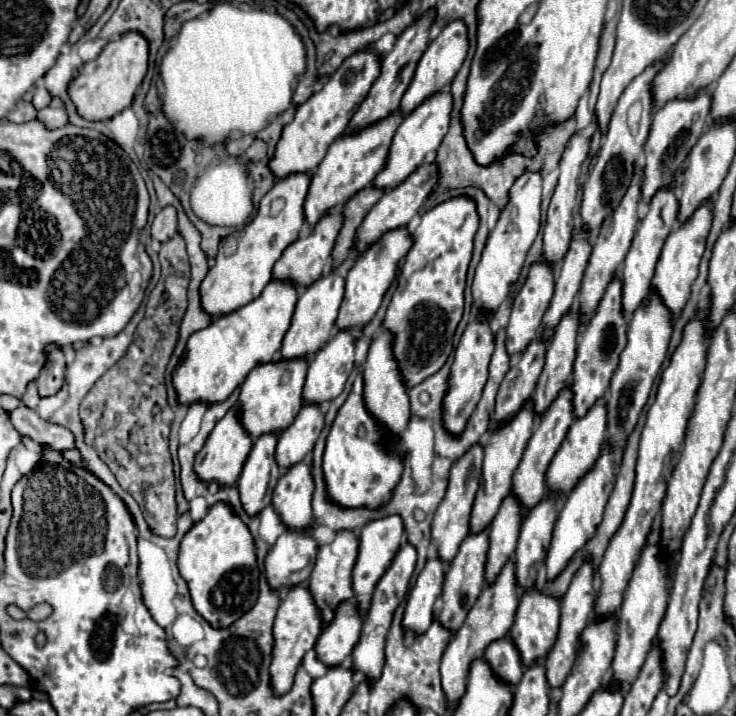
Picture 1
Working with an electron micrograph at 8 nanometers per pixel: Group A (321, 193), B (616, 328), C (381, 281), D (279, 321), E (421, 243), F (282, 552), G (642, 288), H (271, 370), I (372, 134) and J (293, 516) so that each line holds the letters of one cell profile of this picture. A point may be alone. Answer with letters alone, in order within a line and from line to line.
A I
B
C
D
E
F
G
H
J

